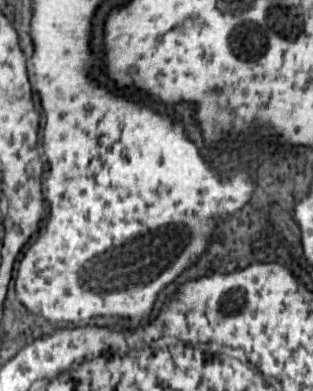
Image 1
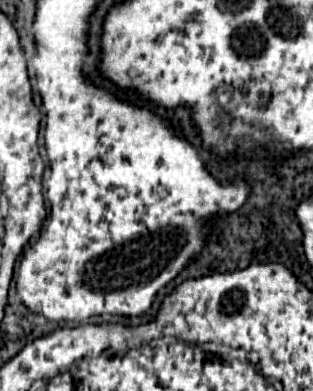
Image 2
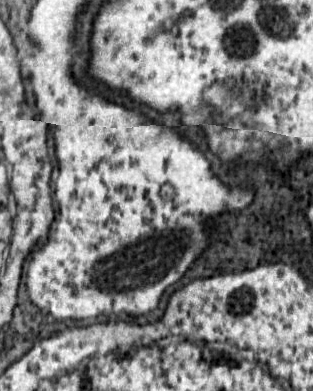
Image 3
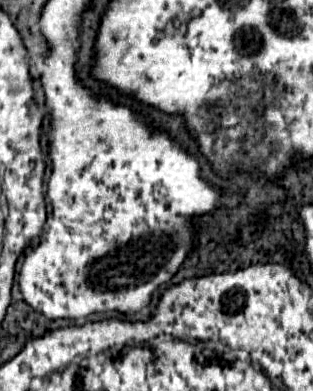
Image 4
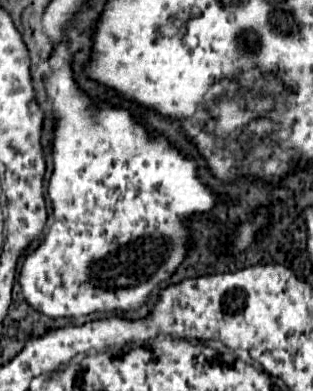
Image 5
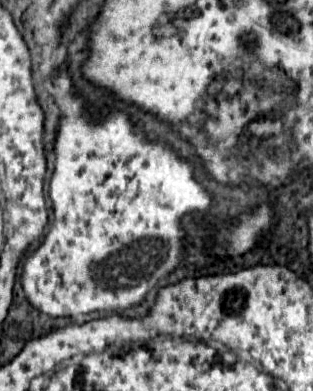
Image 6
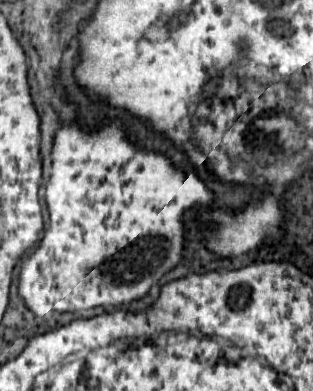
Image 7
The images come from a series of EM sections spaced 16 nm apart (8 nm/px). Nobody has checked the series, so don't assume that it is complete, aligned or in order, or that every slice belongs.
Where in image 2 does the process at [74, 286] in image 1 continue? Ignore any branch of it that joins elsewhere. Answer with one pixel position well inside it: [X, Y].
[131, 202]

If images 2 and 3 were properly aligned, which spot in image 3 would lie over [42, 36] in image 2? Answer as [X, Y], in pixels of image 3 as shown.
[34, 36]

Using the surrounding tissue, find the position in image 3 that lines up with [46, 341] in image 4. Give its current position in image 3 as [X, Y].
[54, 341]

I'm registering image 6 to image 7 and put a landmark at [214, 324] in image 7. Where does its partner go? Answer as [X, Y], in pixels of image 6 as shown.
[209, 328]

